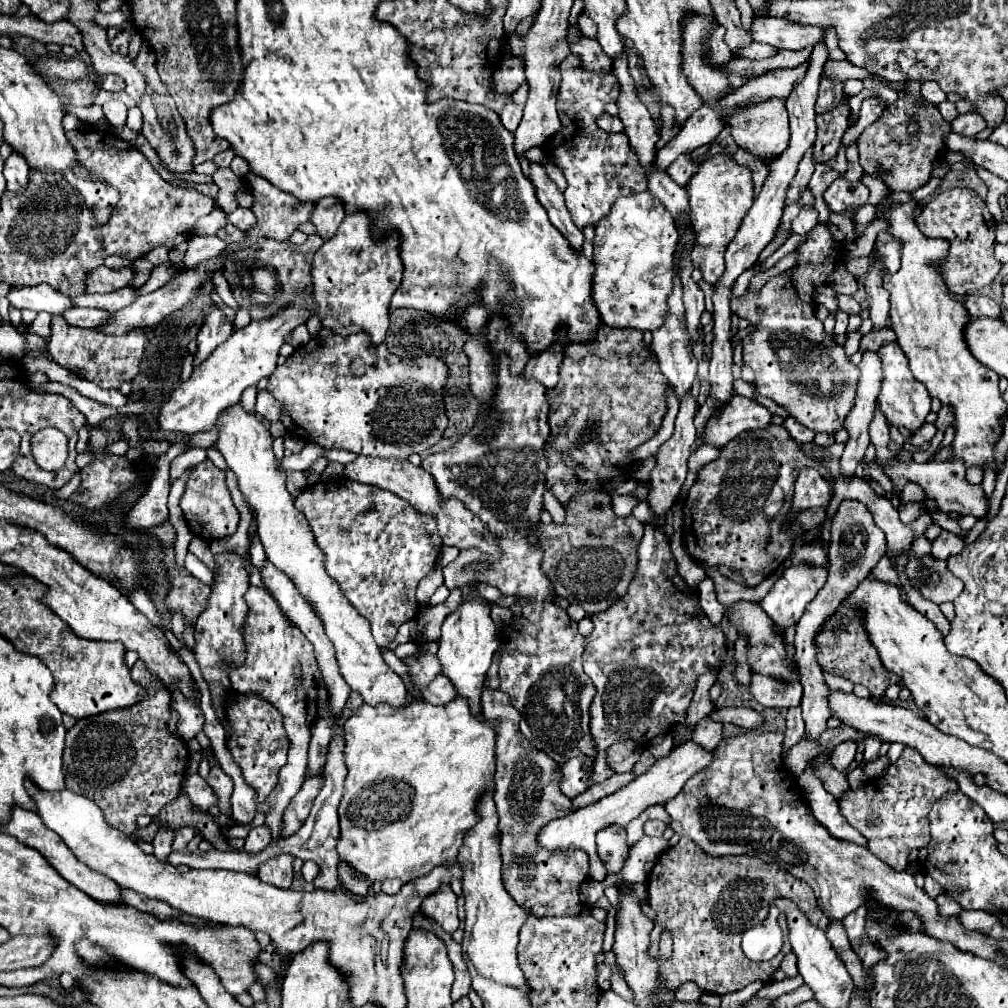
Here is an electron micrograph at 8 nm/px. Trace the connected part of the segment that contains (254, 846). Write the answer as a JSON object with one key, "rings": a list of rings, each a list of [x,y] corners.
{"rings":[[[254,826],[246,838],[246,852],[260,852],[272,842],[272,830],[268,826]]]}

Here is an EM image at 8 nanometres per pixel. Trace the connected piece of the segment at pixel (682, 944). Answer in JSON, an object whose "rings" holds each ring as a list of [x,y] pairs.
{"rings":[[[680,838],[676,846],[668,848],[654,864],[654,868],[648,874],[648,894],[650,894],[650,908],[656,912],[656,926],[652,930],[654,934],[654,946],[658,946],[662,932],[670,932],[674,950],[670,958],[658,956],[658,964],[662,964],[662,980],[670,984],[670,988],[678,988],[684,982],[696,982],[704,992],[708,994],[730,994],[742,990],[746,984],[754,980],[762,980],[764,984],[772,982],[774,972],[778,970],[784,954],[790,952],[790,942],[784,940],[784,946],[776,958],[770,962],[752,962],[746,960],[740,940],[746,928],[764,922],[768,914],[768,904],[774,900],[774,896],[790,896],[802,912],[808,916],[812,924],[818,928],[828,928],[830,920],[822,916],[822,910],[818,910],[818,904],[814,900],[814,892],[810,892],[810,886],[804,880],[798,880],[794,876],[778,876],[778,864],[764,862],[756,856],[710,856],[702,852],[698,844],[694,844],[690,838]]]}

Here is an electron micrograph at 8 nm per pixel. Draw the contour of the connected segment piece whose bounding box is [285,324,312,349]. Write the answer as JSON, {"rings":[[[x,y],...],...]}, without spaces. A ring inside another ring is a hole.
{"rings":[[[305,324],[299,325],[289,337],[285,339],[286,343],[291,344],[295,349],[304,346],[311,340],[312,336],[308,332]]]}

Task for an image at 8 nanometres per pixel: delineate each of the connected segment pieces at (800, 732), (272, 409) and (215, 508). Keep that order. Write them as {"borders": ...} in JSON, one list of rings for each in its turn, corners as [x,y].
{"borders":[[[[790,708],[786,714],[786,738],[784,738],[782,754],[788,752],[798,740],[802,740],[802,736],[804,736],[802,712],[800,712],[800,708]]],[[[258,390],[256,412],[272,422],[272,420],[280,418],[280,404],[278,404],[278,400],[274,400],[274,396],[268,390]]],[[[210,460],[200,462],[194,472],[190,474],[190,480],[186,484],[186,492],[180,500],[180,508],[184,512],[184,518],[190,526],[190,530],[206,540],[220,540],[220,538],[230,538],[240,524],[240,512],[234,506],[230,492],[226,488],[226,478],[220,468],[216,468]]]]}

